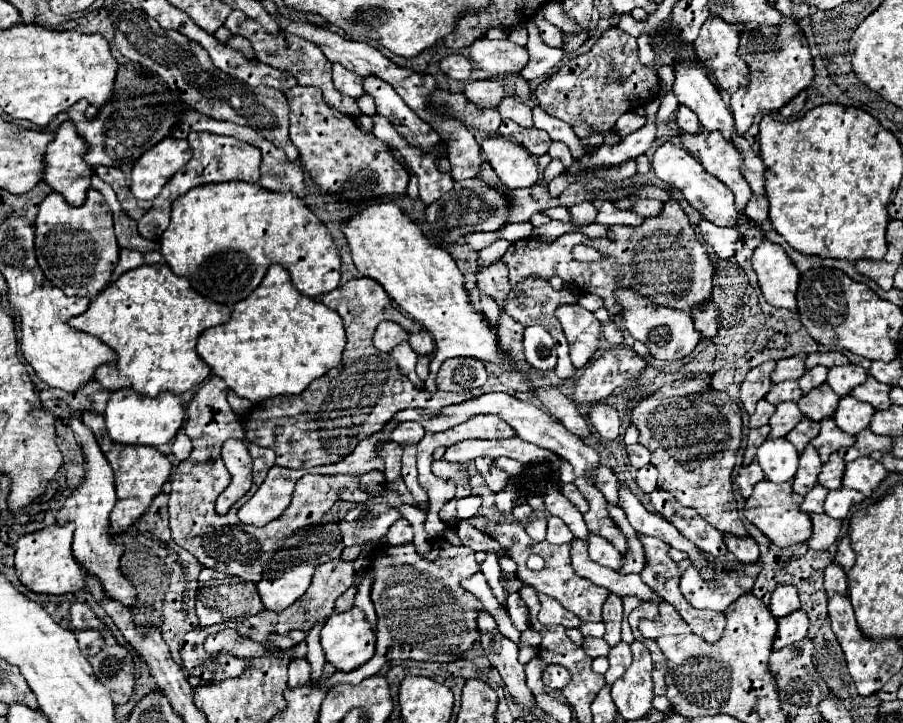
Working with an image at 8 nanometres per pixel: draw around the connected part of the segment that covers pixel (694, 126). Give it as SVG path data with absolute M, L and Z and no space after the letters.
M679 105L677 109L677 125L687 131L687 133L697 133L699 131L699 121L697 121L697 115L685 107L685 105Z

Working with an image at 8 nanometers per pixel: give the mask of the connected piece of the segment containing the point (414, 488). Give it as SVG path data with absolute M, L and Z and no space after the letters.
M403 445L403 465L401 465L401 475L405 479L405 485L411 489L413 497L417 501L427 501L425 491L421 489L419 481L417 481L417 461L415 461L415 453L417 453L417 445Z

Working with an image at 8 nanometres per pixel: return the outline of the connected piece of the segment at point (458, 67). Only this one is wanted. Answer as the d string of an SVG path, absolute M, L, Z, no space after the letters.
M449 55L449 57L445 57L441 61L441 69L451 79L463 79L463 81L467 81L471 77L473 63L471 63L471 59L467 59L463 55Z

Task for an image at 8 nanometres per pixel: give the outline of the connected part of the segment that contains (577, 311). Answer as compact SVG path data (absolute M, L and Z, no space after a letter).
M563 305L557 309L557 317L569 341L573 365L585 367L599 349L599 321L581 305Z

